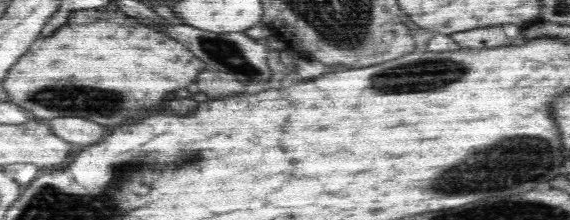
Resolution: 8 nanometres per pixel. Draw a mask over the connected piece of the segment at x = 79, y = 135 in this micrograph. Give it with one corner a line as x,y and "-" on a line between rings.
59,117
48,122
53,134
68,143
92,145
104,139
106,135
106,129
102,125
80,117

